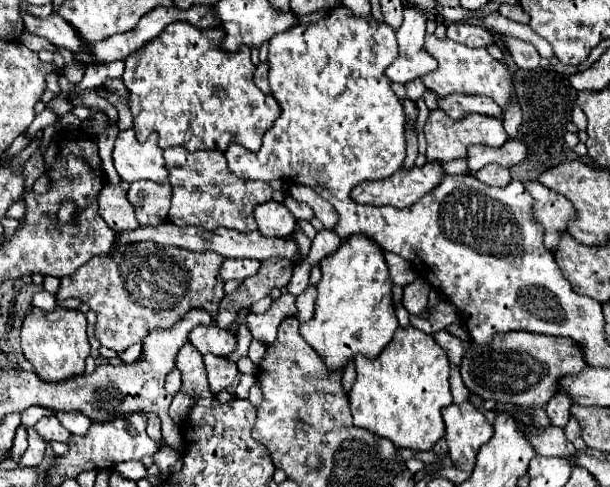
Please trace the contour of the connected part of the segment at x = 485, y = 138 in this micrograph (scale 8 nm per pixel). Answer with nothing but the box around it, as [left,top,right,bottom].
[424,109,508,161]

